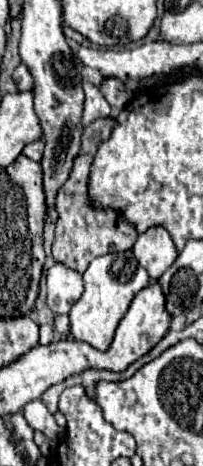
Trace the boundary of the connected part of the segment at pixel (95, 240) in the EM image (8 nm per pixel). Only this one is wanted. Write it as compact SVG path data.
M100 118L84 128L78 158L74 158L70 178L62 184L62 190L58 190L58 198L56 198L58 220L56 220L56 232L54 232L54 242L52 242L52 256L54 256L54 262L62 262L64 266L70 266L78 274L84 274L88 264L98 256L104 256L108 252L130 250L138 238L136 230L122 218L122 214L114 210L94 210L86 204L88 168L92 164L92 158L100 142L104 142L110 136L112 128L114 128L112 118Z

